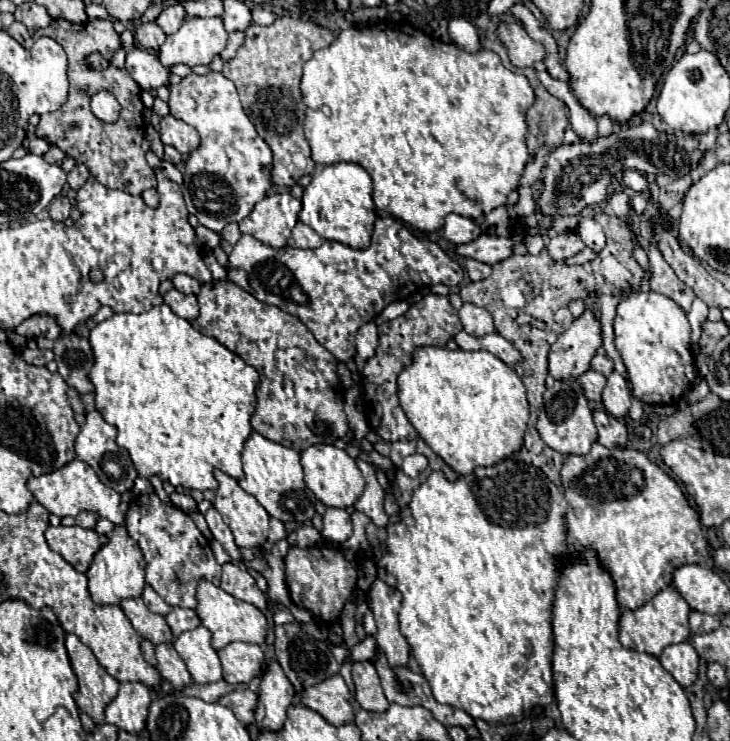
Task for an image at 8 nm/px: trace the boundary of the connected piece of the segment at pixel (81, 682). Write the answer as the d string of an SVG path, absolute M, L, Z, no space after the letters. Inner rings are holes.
M66 635L66 649L72 669L78 677L78 691L74 693L74 701L80 711L92 717L94 723L102 723L106 705L118 693L118 681L108 675L108 671L94 657L92 649L76 635Z

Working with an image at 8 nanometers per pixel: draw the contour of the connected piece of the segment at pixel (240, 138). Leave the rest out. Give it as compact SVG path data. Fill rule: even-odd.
M208 73L208 75L188 75L178 85L170 87L170 113L176 119L192 125L200 133L200 147L188 157L186 173L184 173L184 203L192 215L198 217L198 223L212 229L222 231L232 221L242 221L250 215L254 205L262 201L272 187L270 169L272 169L272 151L266 141L256 133L254 125L246 117L236 87L230 79L222 73Z

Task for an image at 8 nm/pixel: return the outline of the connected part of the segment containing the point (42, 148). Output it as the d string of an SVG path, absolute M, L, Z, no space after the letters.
M32 137L30 143L28 143L28 151L34 153L34 155L44 155L48 151L48 147L50 147L50 143L40 139L40 137Z

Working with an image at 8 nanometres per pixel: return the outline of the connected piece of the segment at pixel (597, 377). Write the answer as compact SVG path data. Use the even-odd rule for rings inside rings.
M586 371L578 377L578 385L584 389L584 395L588 401L600 401L600 393L606 385L606 377L598 371Z

